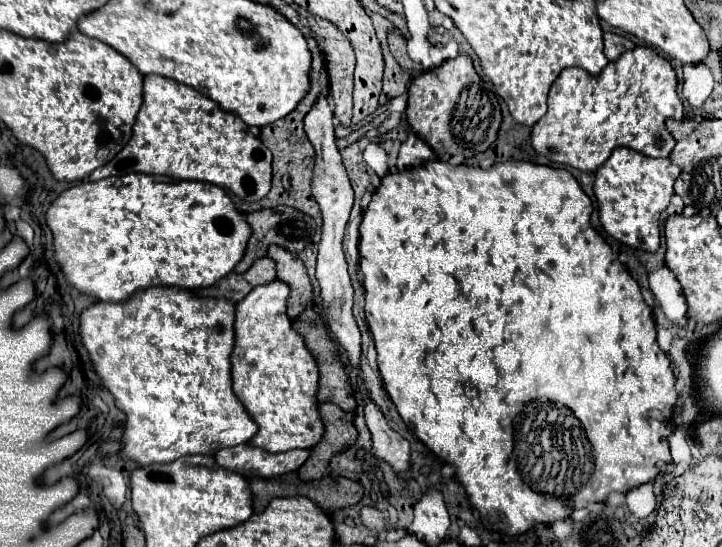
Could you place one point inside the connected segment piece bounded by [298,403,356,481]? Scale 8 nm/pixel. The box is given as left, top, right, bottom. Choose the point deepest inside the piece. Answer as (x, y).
(339, 433)

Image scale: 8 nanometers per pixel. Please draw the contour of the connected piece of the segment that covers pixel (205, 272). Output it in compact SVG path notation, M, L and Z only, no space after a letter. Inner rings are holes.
M130 173L66 189L46 213L54 235L54 257L66 281L80 293L100 301L124 301L138 289L154 285L198 289L210 287L242 259L250 227L234 209L222 187L204 181L178 181L155 174Z

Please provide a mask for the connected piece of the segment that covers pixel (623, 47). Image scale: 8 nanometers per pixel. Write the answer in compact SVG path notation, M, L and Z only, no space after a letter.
M604 33L604 55L608 61L616 61L624 51L634 49L634 43L616 33Z

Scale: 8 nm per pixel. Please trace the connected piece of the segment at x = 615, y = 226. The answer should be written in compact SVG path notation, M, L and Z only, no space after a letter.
M618 147L612 151L610 159L596 171L594 195L600 207L600 221L604 229L620 243L642 249L660 249L660 215L668 207L674 195L674 181L680 169L670 163L670 159L652 159L634 149Z

